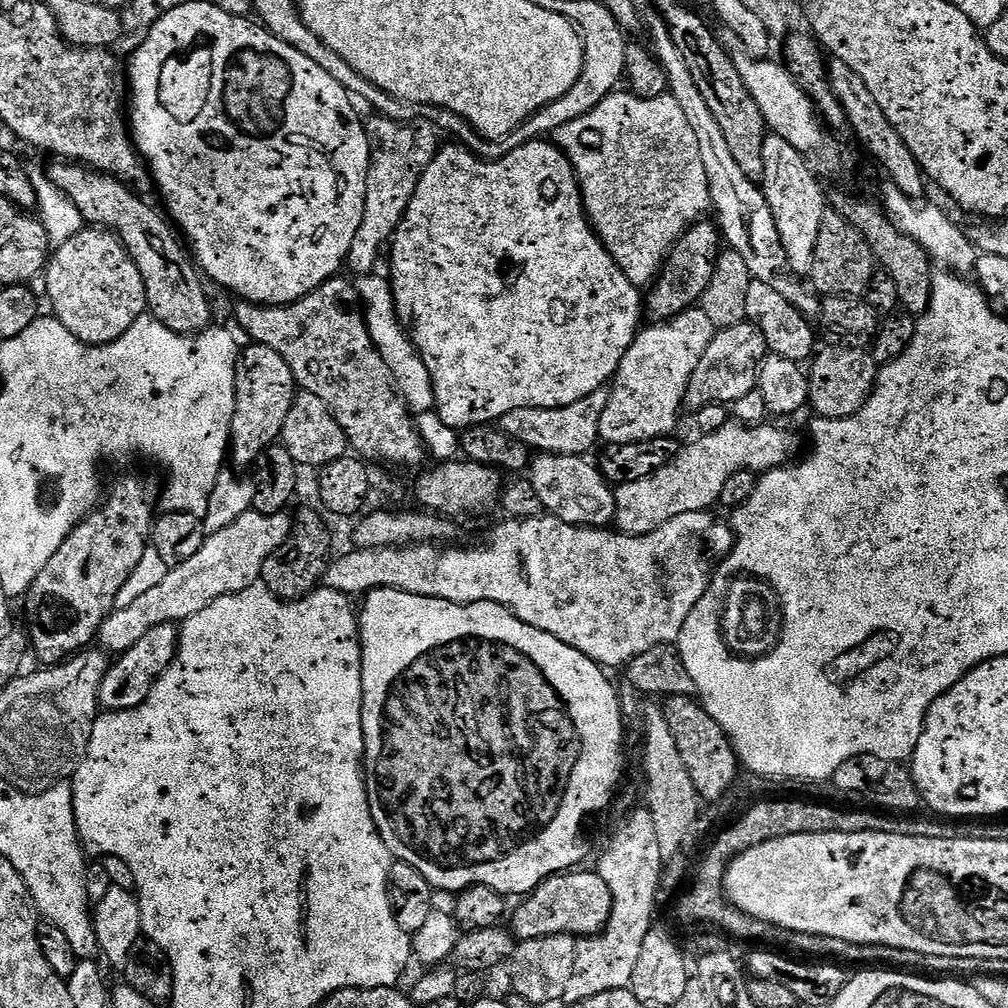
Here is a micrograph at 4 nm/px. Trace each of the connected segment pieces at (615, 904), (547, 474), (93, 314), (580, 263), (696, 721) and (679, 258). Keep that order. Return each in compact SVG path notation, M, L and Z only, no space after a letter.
M646 806L634 811L618 834L611 840L604 854L601 856L596 871L604 882L610 886L612 896L611 918L604 931L596 936L587 936L576 943L577 954L573 975L566 989L563 1003L574 1006L586 998L592 998L597 994L606 993L608 990L629 987L633 980L634 969L638 964L639 951L645 942L646 934L652 929L652 918L656 908L656 898L660 888L660 880L664 875L664 863L658 843L658 832L655 829L653 815Z
M549 452L537 455L530 464L530 479L542 500L545 513L577 528L607 529L616 519L616 494L613 485L600 473L599 467L584 456L555 456Z
M92 226L55 249L44 271L46 292L56 319L80 341L104 345L116 341L145 315L148 294L138 266L115 233Z
M548 138L532 140L526 146L515 148L501 160L485 160L475 152L465 152L459 146L453 149L453 152L441 151L438 158L426 166L404 221L390 244L392 293L397 309L403 313L402 320L408 335L416 343L426 368L430 370L436 398L434 411L447 426L467 430L478 424L498 422L510 414L510 410L561 408L594 394L594 390L605 387L615 377L626 350L630 350L637 332L641 331L642 292L632 285L630 278L626 278L618 262L614 262L612 255L604 249L604 244L592 228L588 211L584 209L584 196L580 192L580 179L576 177L574 166L566 153Z
M669 696L662 704L666 714L666 722L670 726L670 734L674 734L674 743L686 761L686 771L694 782L694 790L698 790L701 801L720 800L736 784L736 775L742 772L736 746L732 740L710 718L710 714L699 699L691 696Z
M708 223L693 224L672 247L658 279L646 292L646 316L647 319L649 316L649 321L673 320L702 300L715 276L717 260L722 253L722 232L715 223Z

